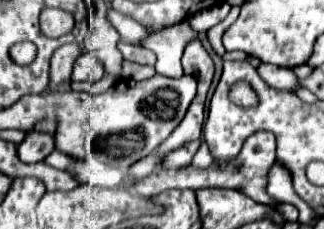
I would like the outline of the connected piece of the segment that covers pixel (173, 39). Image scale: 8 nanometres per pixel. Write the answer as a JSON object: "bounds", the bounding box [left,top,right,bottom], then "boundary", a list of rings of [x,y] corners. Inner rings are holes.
{"bounds":[140,22,196,78],"boundary":[[[188,22],[184,24],[176,24],[164,32],[146,36],[140,46],[152,50],[158,56],[156,62],[156,72],[168,78],[180,78],[184,74],[182,64],[180,64],[180,56],[184,52],[184,44],[188,44],[188,40],[194,40],[196,34],[190,30]]]}

